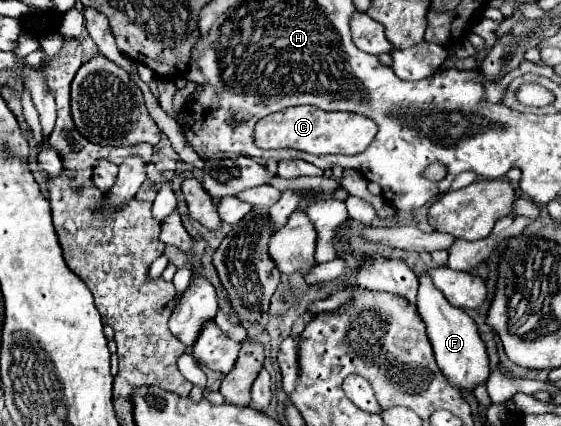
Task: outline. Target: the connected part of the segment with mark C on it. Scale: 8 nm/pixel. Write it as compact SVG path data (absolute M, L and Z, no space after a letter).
M290 106L268 114L256 124L256 146L260 148L296 148L302 152L344 152L360 154L368 148L378 132L378 124L354 112L322 112L316 106Z

